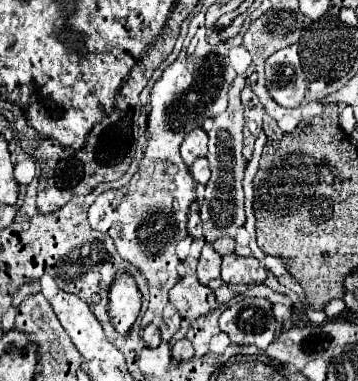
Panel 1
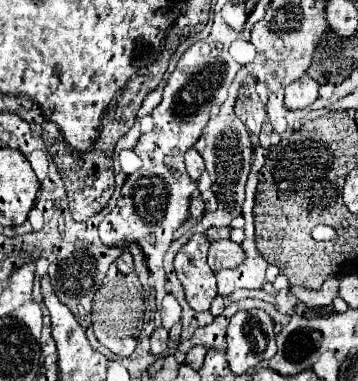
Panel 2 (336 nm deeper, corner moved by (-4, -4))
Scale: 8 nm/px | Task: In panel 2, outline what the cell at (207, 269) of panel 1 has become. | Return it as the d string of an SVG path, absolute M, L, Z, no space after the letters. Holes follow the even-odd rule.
M195 234L175 256L175 272L185 288L189 306L197 312L205 312L211 306L215 292L215 274L207 264L209 240L205 234Z

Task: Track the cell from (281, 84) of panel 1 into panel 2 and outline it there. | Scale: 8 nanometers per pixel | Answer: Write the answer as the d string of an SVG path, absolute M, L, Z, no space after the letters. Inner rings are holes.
M303 76L285 88L285 106L291 110L307 108L317 100L319 84L311 76Z

